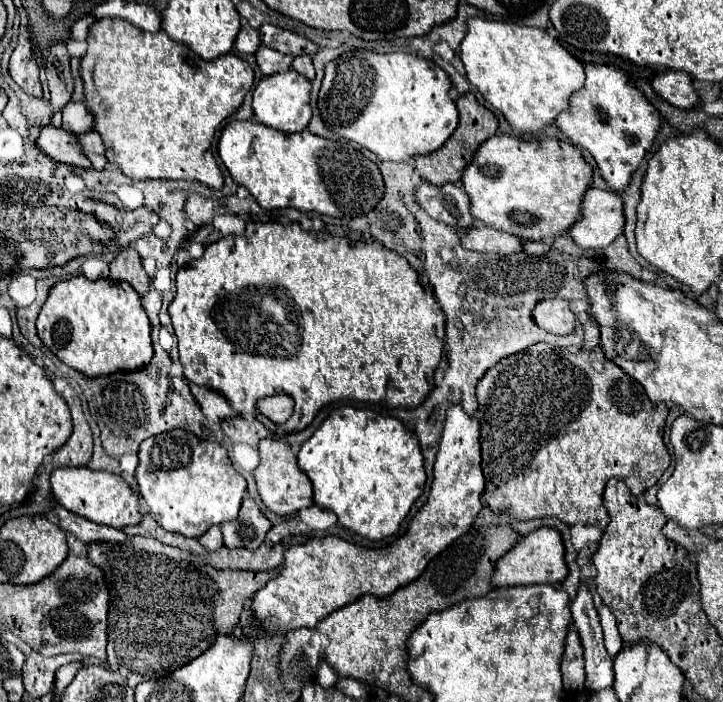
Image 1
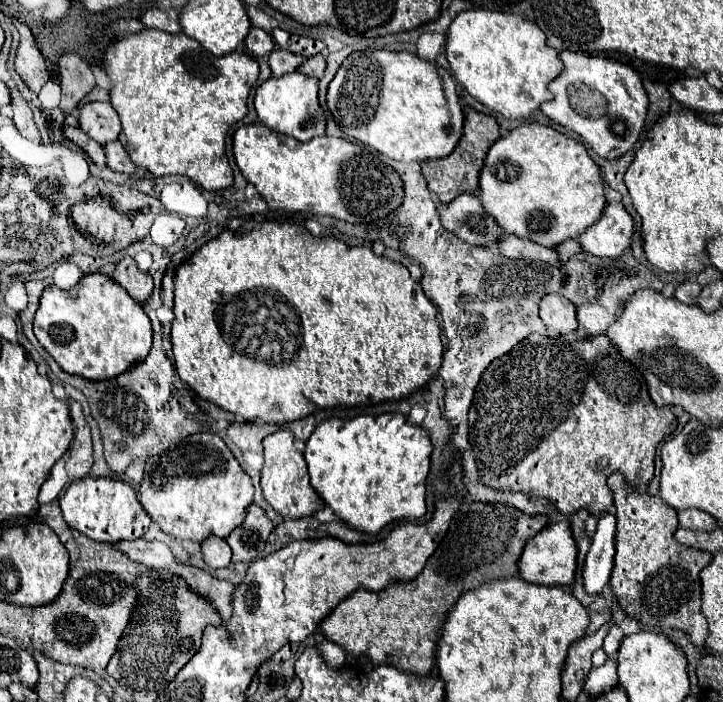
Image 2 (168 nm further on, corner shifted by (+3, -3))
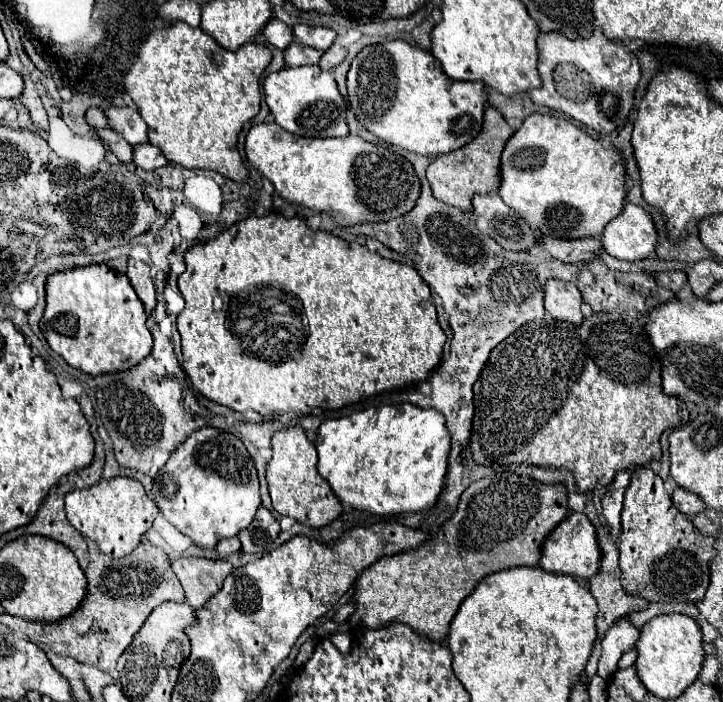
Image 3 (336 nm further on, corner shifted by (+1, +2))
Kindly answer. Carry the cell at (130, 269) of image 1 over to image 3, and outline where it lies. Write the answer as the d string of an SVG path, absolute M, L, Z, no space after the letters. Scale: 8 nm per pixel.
M129 258L129 268L127 268L127 276L137 292L137 296L141 298L143 306L145 306L145 312L151 314L155 304L157 304L157 294L155 294L155 284L153 284L153 278L149 274L149 266L145 262L139 262L139 260L133 260Z

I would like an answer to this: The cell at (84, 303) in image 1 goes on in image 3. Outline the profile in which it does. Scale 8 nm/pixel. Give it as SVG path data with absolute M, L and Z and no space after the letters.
M91 264L47 278L47 306L41 332L63 360L91 376L129 370L139 364L153 346L147 330L147 314L129 278L105 264Z

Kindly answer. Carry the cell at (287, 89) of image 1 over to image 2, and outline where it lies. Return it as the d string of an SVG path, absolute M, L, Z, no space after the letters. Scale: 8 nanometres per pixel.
M287 73L283 77L269 77L267 81L263 81L257 89L255 89L255 111L259 115L259 121L277 131L277 133L283 133L283 135L289 135L289 137L295 137L297 141L309 141L317 135L325 135L325 115L319 107L319 101L317 101L317 79L315 77L309 77L309 75L303 75L303 73Z

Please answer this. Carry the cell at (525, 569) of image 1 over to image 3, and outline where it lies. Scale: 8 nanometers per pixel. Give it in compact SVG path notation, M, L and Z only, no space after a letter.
M571 512L569 518L565 518L551 532L551 536L545 540L541 552L543 552L543 556L541 556L539 566L543 570L557 572L557 574L569 574L569 576L575 576L581 580L589 580L591 576L595 576L599 572L599 566L601 566L601 548L597 542L595 526L581 512Z

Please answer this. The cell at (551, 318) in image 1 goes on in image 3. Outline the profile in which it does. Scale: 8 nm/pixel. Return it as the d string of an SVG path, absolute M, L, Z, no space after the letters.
M547 280L545 284L545 310L555 320L581 324L581 292L575 284L563 280Z

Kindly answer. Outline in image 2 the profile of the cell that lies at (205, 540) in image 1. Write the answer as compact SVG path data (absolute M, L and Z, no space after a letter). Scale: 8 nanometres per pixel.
M209 535L205 541L201 541L203 559L209 567L225 567L231 561L231 547L225 539Z

